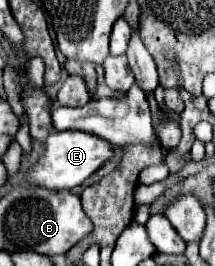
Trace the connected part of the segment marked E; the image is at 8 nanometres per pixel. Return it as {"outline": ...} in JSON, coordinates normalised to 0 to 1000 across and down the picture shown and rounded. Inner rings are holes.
{"outline":[[[377,489],[247,496],[219,519],[200,594],[181,602],[172,624],[135,639],[135,677],[228,714],[330,714],[386,692],[423,654],[442,654],[460,632],[479,632],[516,602],[526,602],[526,549],[460,511],[395,504]]]}

